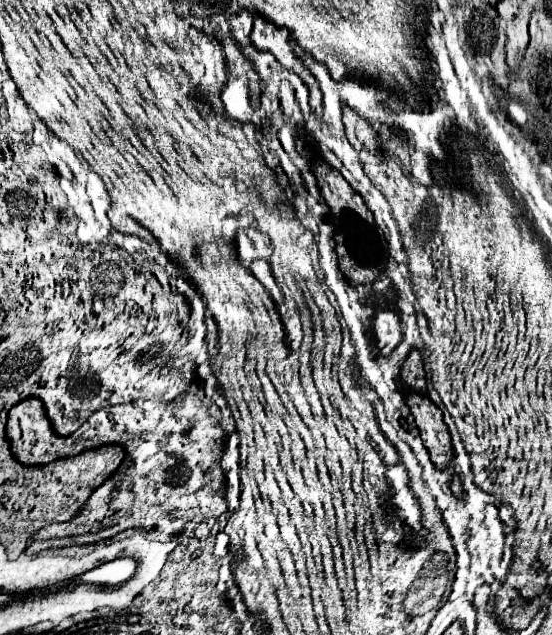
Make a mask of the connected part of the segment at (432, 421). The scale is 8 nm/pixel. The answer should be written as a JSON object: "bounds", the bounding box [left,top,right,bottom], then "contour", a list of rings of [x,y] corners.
{"bounds":[405,393,453,469],"contour":[[[419,393],[407,395],[405,401],[415,417],[415,423],[421,431],[423,445],[427,447],[433,465],[437,469],[449,467],[453,461],[453,445],[439,407],[427,395],[419,395]]]}

